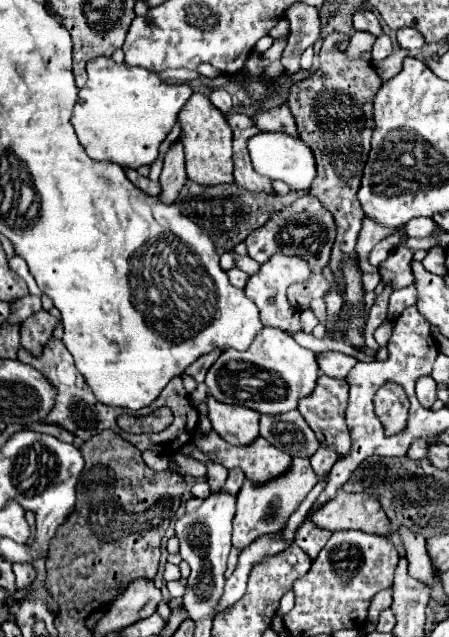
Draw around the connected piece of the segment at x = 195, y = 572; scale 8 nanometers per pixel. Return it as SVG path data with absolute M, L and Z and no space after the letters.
M220 488L212 490L198 510L184 514L182 518L176 520L176 536L180 538L180 556L192 568L192 574L188 576L186 582L186 592L182 596L184 610L192 620L202 620L204 616L214 614L216 604L224 594L224 582L226 582L224 572L226 572L226 558L232 548L230 532L232 532L234 512L236 512L236 498Z

